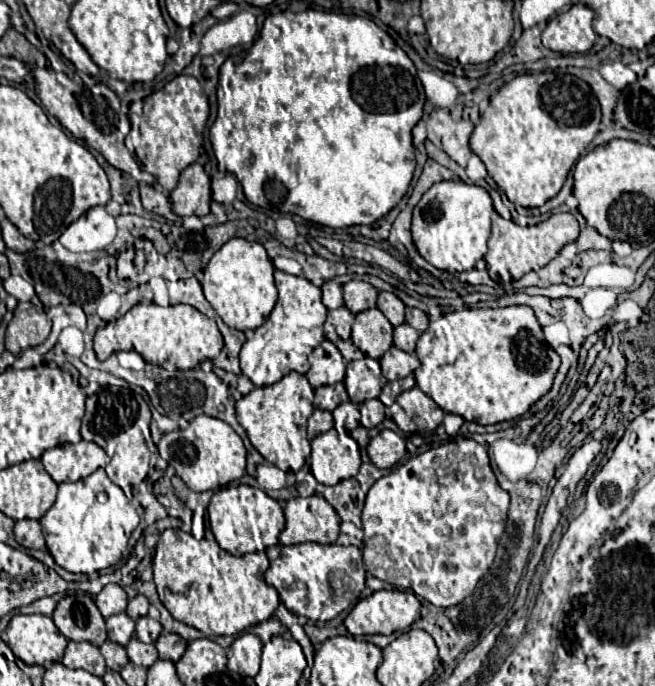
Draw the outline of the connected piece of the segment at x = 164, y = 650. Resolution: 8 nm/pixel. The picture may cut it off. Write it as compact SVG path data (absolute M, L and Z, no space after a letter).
M162 632L160 638L156 640L156 648L158 648L158 654L162 660L172 660L172 662L178 662L186 650L188 642L178 636L178 634L172 634L172 632Z

